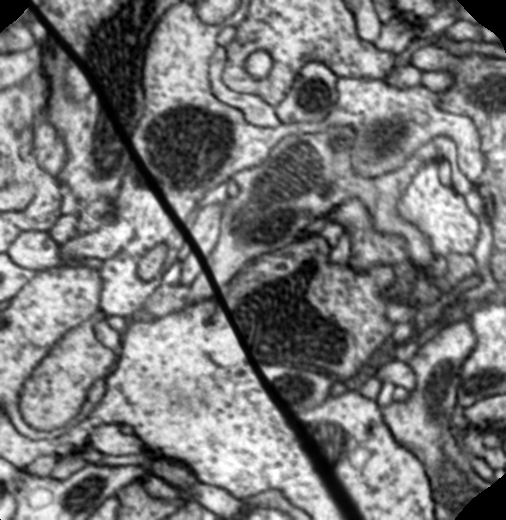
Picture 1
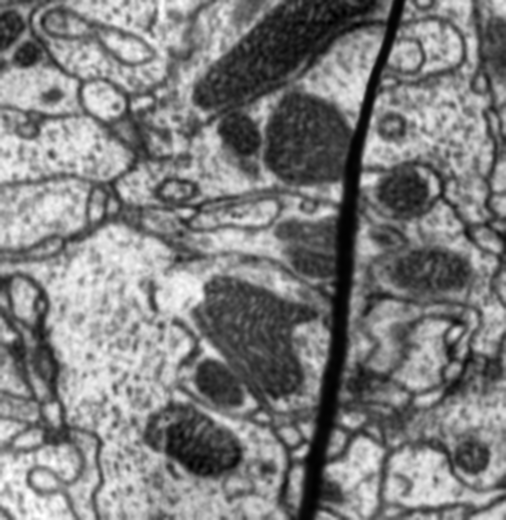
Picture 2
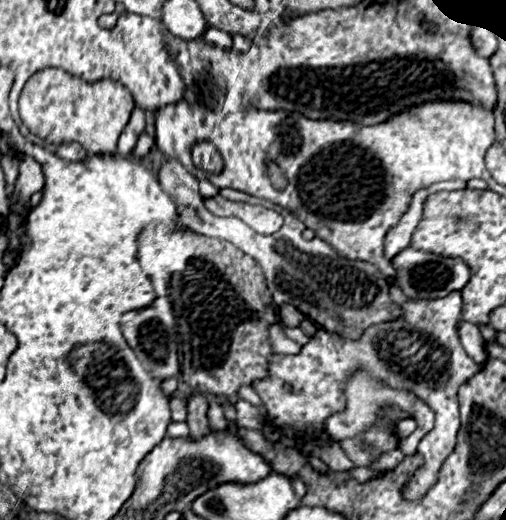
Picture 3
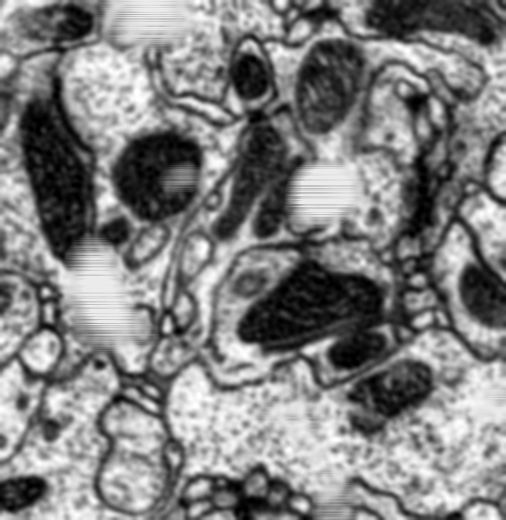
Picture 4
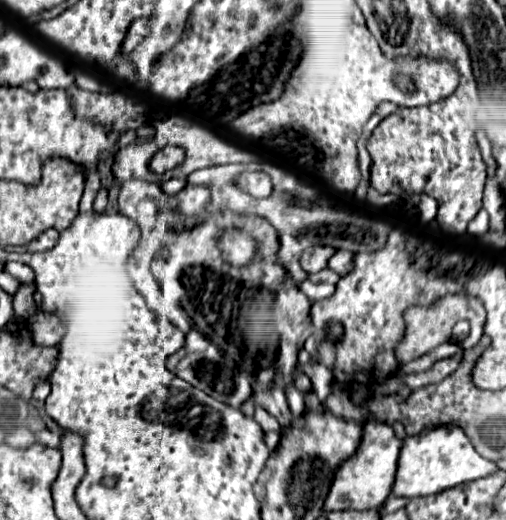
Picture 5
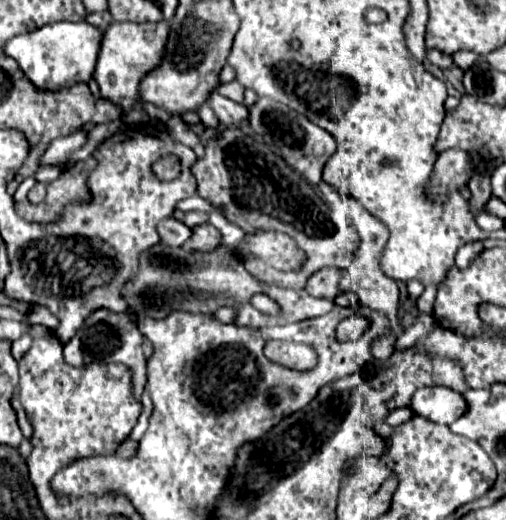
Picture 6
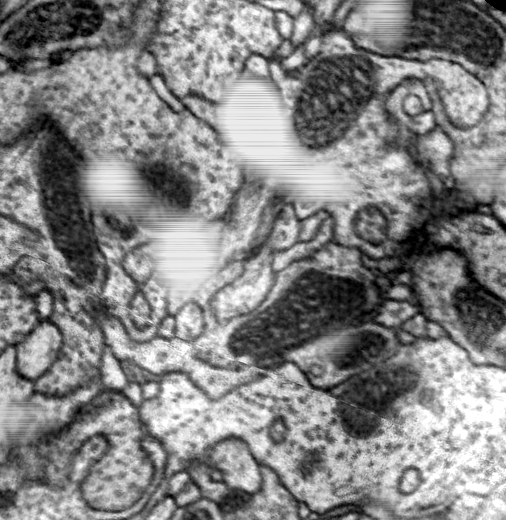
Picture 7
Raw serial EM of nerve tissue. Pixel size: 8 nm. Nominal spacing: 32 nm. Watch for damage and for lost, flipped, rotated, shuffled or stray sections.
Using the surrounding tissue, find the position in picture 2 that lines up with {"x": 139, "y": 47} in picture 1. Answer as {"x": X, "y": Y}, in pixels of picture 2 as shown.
{"x": 340, "y": 30}

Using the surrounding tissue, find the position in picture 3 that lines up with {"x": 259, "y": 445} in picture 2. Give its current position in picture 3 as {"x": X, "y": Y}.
{"x": 153, "y": 406}

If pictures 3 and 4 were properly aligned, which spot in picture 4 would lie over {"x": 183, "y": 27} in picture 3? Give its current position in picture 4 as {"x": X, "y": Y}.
{"x": 52, "y": 347}

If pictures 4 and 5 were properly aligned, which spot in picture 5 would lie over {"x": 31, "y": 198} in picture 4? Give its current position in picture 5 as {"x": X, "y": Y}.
{"x": 222, "y": 61}

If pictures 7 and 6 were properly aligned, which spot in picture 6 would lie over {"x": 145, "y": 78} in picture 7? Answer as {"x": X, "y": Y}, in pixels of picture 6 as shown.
{"x": 141, "y": 447}

